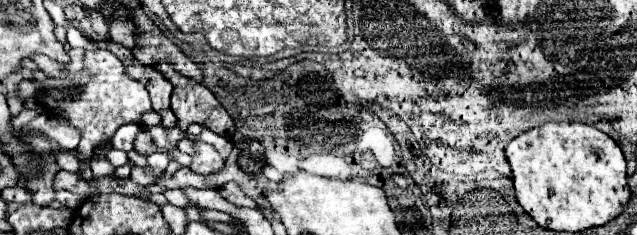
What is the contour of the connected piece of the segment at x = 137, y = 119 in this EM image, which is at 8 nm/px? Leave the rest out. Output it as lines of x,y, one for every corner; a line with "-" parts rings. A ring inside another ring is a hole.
86,50
84,52
84,68
80,72
68,72
66,64
54,62
46,58
44,54
32,54
32,62
52,80
62,80
64,86
60,88
48,88
44,92
44,108
52,112
58,120
68,122
70,126
80,130
80,144
76,148
76,154
82,156
80,160
86,162
94,156
94,150
100,142
106,142
114,136
114,132
122,124
138,124
144,126
142,116
146,112
152,112
148,90
142,82
128,76
124,64
118,60
116,54
110,50

